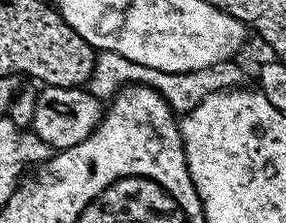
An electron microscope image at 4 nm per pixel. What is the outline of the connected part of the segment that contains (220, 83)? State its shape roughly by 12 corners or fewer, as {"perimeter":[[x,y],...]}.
{"perimeter":[[102,51],[87,90],[102,101],[126,87],[158,91],[178,116],[211,93],[242,86],[236,62],[163,73]]}

